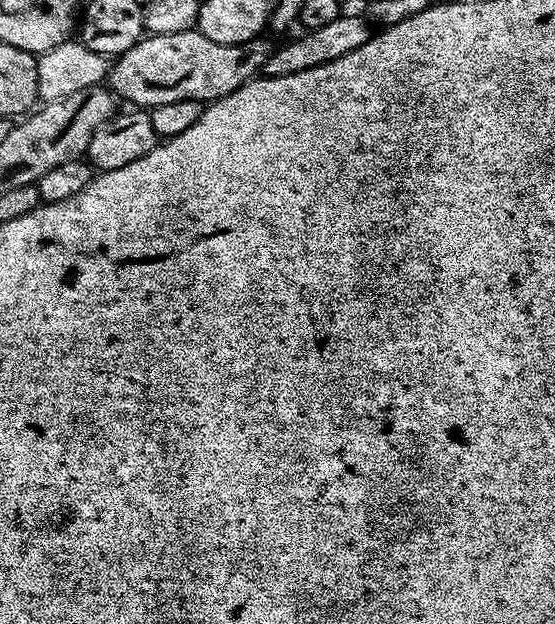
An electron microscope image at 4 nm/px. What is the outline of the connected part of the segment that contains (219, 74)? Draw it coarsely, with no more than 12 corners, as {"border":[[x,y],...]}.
{"border":[[145,35],[107,84],[133,107],[212,103],[254,80],[265,39]]}

